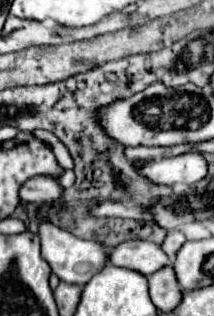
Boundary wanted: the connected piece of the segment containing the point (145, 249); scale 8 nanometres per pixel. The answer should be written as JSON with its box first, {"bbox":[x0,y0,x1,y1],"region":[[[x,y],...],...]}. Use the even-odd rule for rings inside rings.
{"bbox":[108,241,168,275],"region":[[[122,241],[108,251],[108,263],[152,275],[154,271],[168,265],[166,253],[152,241]]]}

